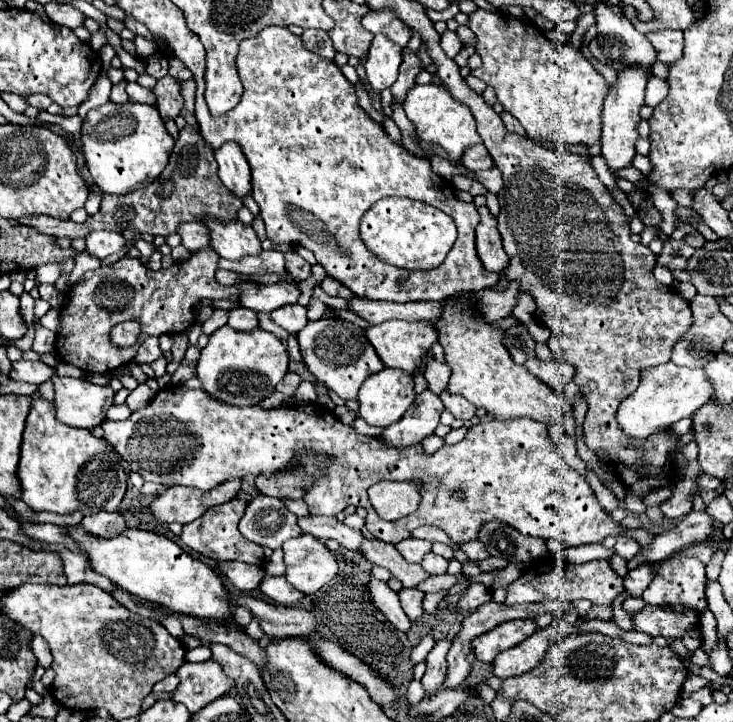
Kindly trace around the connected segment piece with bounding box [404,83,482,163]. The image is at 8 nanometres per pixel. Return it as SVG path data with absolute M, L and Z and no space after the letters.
M436 83L414 85L406 97L404 111L406 111L406 117L414 123L420 141L442 147L448 153L450 161L460 163L468 147L482 143L482 137L476 133L476 121L472 113L466 109L466 105L452 101L444 85L436 85Z

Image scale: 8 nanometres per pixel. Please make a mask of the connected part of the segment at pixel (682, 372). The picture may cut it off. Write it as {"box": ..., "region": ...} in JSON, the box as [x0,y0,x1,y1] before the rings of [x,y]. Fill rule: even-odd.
{"box":[618,363,710,439],"region":[[[666,363],[654,369],[646,369],[646,373],[642,373],[638,389],[630,397],[626,397],[618,409],[618,423],[628,437],[648,439],[658,431],[666,431],[666,427],[680,421],[682,417],[692,417],[694,411],[698,411],[708,401],[710,383],[706,381],[704,369],[688,369]]]}

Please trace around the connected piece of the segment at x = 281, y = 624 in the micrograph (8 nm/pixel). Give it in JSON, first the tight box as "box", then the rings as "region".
{"box":[232,595,318,637],"region":[[[238,595],[232,605],[248,607],[260,619],[260,627],[268,637],[314,635],[314,633],[318,633],[316,617],[306,609],[266,603],[262,599],[248,597],[248,595]]]}

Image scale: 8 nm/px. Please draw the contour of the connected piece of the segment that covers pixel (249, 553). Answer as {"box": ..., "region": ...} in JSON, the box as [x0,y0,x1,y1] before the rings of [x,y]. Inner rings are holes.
{"box":[180,499,264,567],"region":[[[230,499],[224,505],[216,505],[210,507],[202,517],[198,517],[196,521],[184,525],[184,531],[180,535],[180,539],[194,549],[196,553],[216,559],[216,561],[244,561],[248,565],[256,565],[256,567],[264,567],[264,553],[260,545],[254,545],[252,541],[248,541],[240,531],[238,531],[238,521],[242,517],[246,509],[246,501],[244,499]]]}

